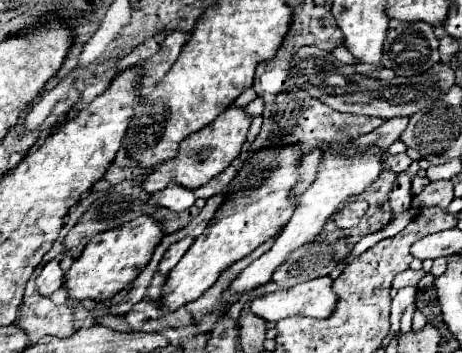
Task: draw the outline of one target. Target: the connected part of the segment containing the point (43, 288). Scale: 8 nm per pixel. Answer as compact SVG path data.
M55 257L41 269L37 277L37 289L43 297L51 297L51 293L57 291L61 285L63 285L63 271L59 265L59 257Z

